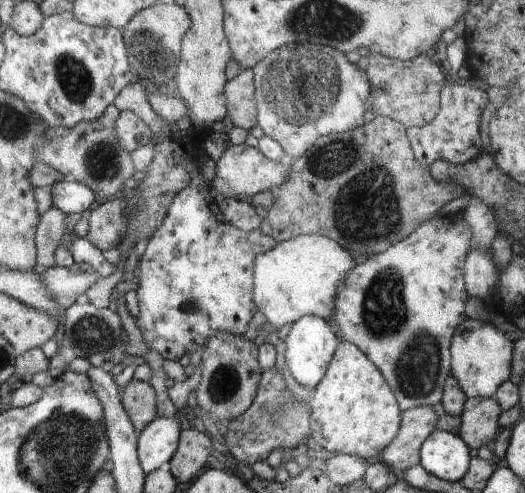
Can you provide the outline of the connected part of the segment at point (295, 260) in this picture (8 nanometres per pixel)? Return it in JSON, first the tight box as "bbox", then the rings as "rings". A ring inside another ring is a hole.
{"bbox":[253,234,355,329],"rings":[[[300,234],[289,240],[277,242],[272,250],[258,255],[256,259],[253,274],[253,302],[257,304],[258,309],[264,314],[267,323],[270,323],[273,329],[279,329],[286,323],[297,322],[305,315],[322,316],[322,319],[332,324],[332,320],[329,319],[330,313],[332,313],[332,309],[336,309],[332,303],[332,297],[334,297],[334,293],[337,293],[337,287],[355,264],[352,254],[348,250],[326,236]]]}

